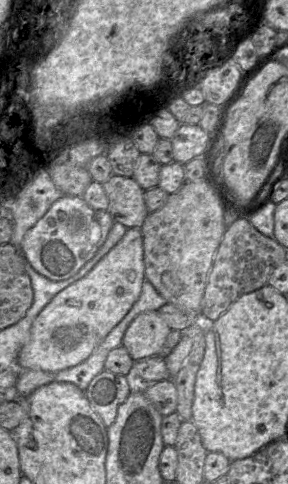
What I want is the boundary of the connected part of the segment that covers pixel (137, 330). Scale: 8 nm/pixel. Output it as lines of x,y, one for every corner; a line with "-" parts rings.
157,311
137,315
127,328
122,345
137,362
160,354
171,329

